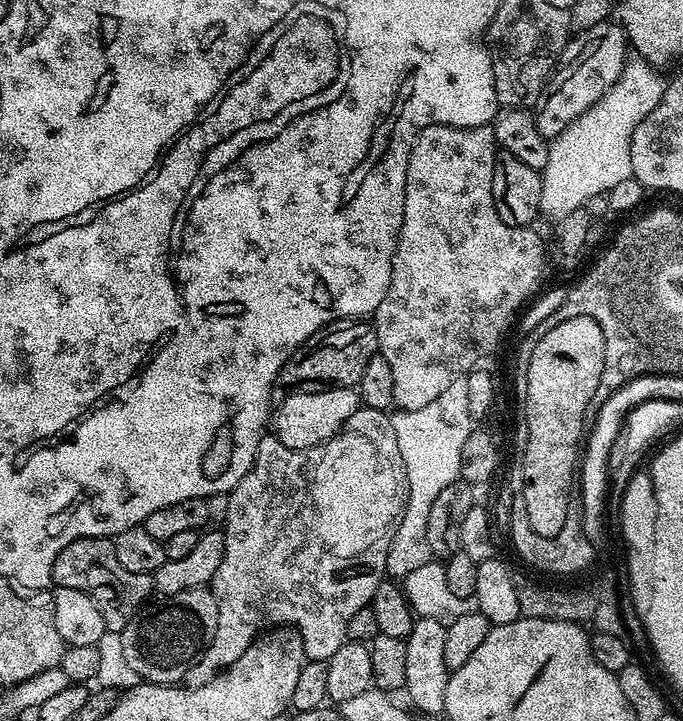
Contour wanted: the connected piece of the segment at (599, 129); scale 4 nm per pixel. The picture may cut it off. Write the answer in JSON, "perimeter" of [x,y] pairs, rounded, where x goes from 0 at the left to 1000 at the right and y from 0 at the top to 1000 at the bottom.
{"perimeter":[[[936,80],[918,85],[909,105],[873,144],[864,147],[843,168],[829,175],[802,201],[802,223],[794,240],[794,280],[791,293],[808,308],[818,308],[835,297],[835,291],[854,288],[861,276],[870,270],[881,270],[905,258],[905,252],[925,248],[922,230],[922,197],[928,191],[928,180],[934,180],[934,169],[963,147],[975,121],[974,107],[966,107],[956,90]]]}

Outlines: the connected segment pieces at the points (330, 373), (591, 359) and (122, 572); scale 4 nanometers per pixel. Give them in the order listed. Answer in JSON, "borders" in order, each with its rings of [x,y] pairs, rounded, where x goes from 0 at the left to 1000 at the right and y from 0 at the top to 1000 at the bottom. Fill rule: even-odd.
{"borders":[[[[498,447],[490,452],[469,455],[452,472],[442,474],[442,480],[430,485],[430,491],[425,491],[425,497],[404,520],[404,533],[419,538],[416,541],[449,541],[452,544],[492,537],[521,538],[530,524],[530,513],[536,513],[536,502],[542,502],[542,497],[552,492],[552,488],[551,458],[543,448]]],[[[845,438],[832,444],[830,452],[796,466],[796,477],[782,480],[773,503],[770,526],[773,545],[764,553],[769,566],[767,596],[770,609],[764,620],[763,666],[758,678],[772,695],[772,717],[779,718],[776,730],[783,738],[796,738],[799,746],[811,746],[814,732],[826,727],[826,705],[832,705],[832,666],[837,666],[837,638],[851,638],[852,612],[858,605],[855,581],[861,577],[861,564],[868,564],[876,530],[884,526],[884,498],[887,474],[881,469],[881,452],[870,441]]],[[[117,743],[102,752],[102,757],[79,774],[75,809],[82,816],[114,818],[133,827],[141,845],[152,853],[157,875],[173,878],[180,877],[182,867],[202,845],[218,836],[225,821],[224,800],[182,789],[167,768],[163,748],[151,743]]]]}

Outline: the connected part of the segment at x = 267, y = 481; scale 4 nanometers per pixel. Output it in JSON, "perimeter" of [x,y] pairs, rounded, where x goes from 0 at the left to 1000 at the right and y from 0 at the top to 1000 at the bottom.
{"perimeter":[[[526,564],[501,592],[480,610],[469,617],[454,619],[452,623],[428,624],[408,612],[403,602],[388,602],[381,606],[375,634],[369,642],[369,650],[343,674],[334,684],[334,700],[331,702],[331,718],[325,724],[328,741],[328,767],[325,779],[313,796],[309,807],[309,818],[316,825],[319,835],[319,868],[313,874],[313,885],[305,892],[303,899],[293,907],[291,915],[284,917],[271,935],[268,947],[278,954],[296,951],[303,943],[310,943],[321,932],[327,932],[360,903],[369,889],[388,874],[397,874],[406,868],[433,871],[442,885],[445,908],[451,915],[479,917],[510,888],[507,868],[524,846],[540,842],[548,829],[548,818],[562,803],[565,795],[565,768],[571,763],[571,752],[577,752],[577,741],[583,741],[583,730],[589,730],[589,713],[594,713],[594,696],[597,695],[597,664],[594,663],[594,646],[589,641],[589,630],[583,630],[583,607],[577,607],[577,591],[574,578],[564,569]]]}

